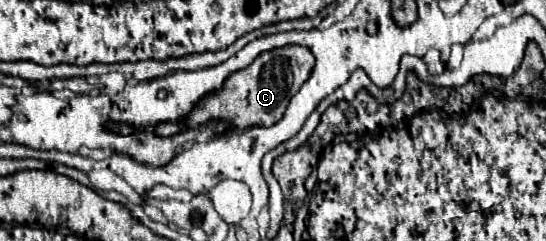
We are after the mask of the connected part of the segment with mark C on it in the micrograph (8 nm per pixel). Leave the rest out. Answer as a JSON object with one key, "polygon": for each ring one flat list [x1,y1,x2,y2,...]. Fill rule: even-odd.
{"polygon":[[286,45,286,47,266,51,258,55,246,69,234,71,224,81,224,87,204,95,200,103,188,113,186,121,156,125,156,135,170,137,184,129,194,129,212,121,226,121,230,127,236,127,236,129,270,127,284,117,284,111,290,99,298,93,302,83,310,77,312,69,314,69,314,55,306,47]]}

